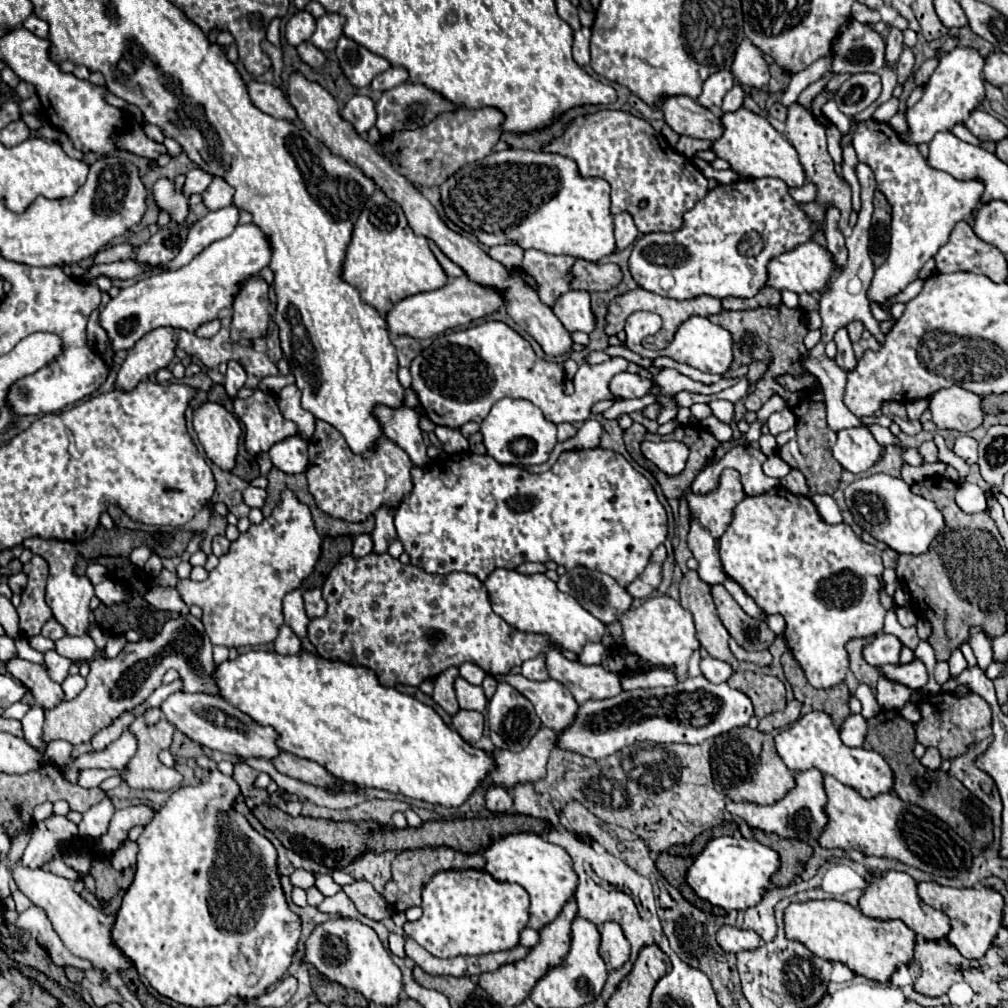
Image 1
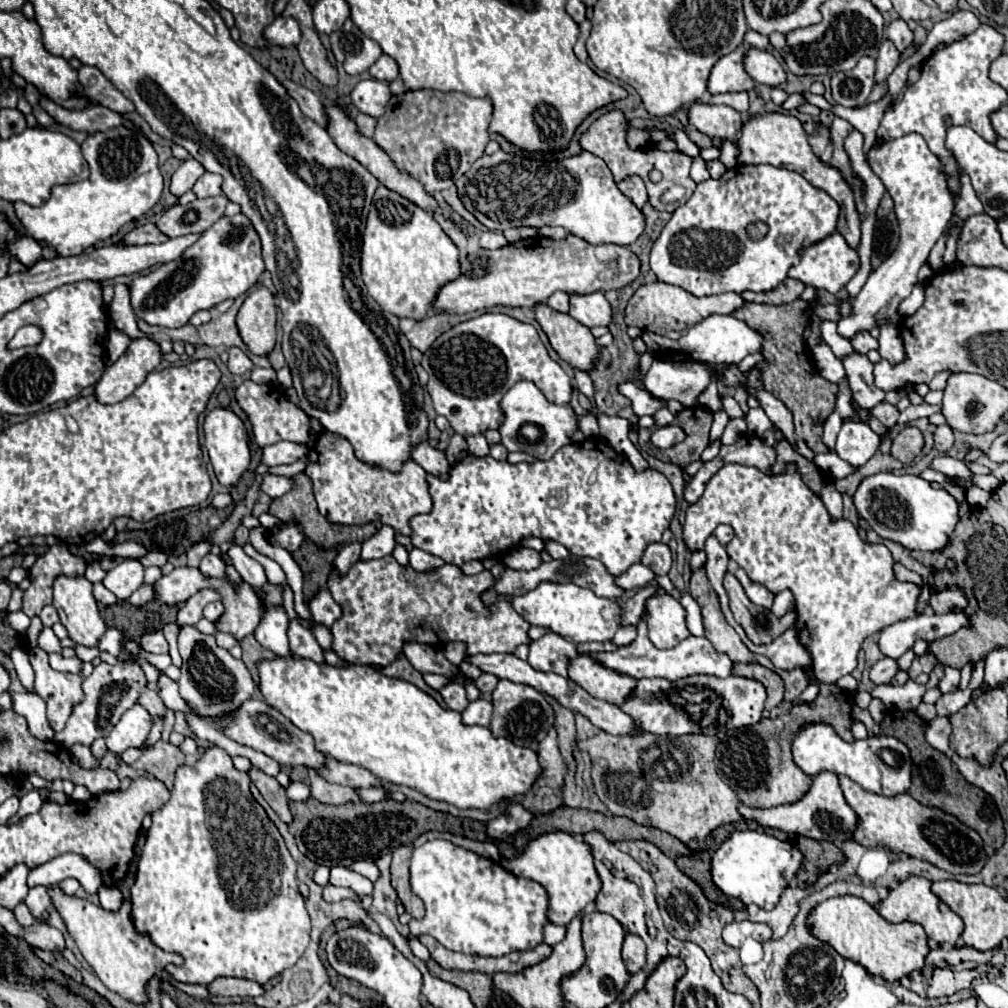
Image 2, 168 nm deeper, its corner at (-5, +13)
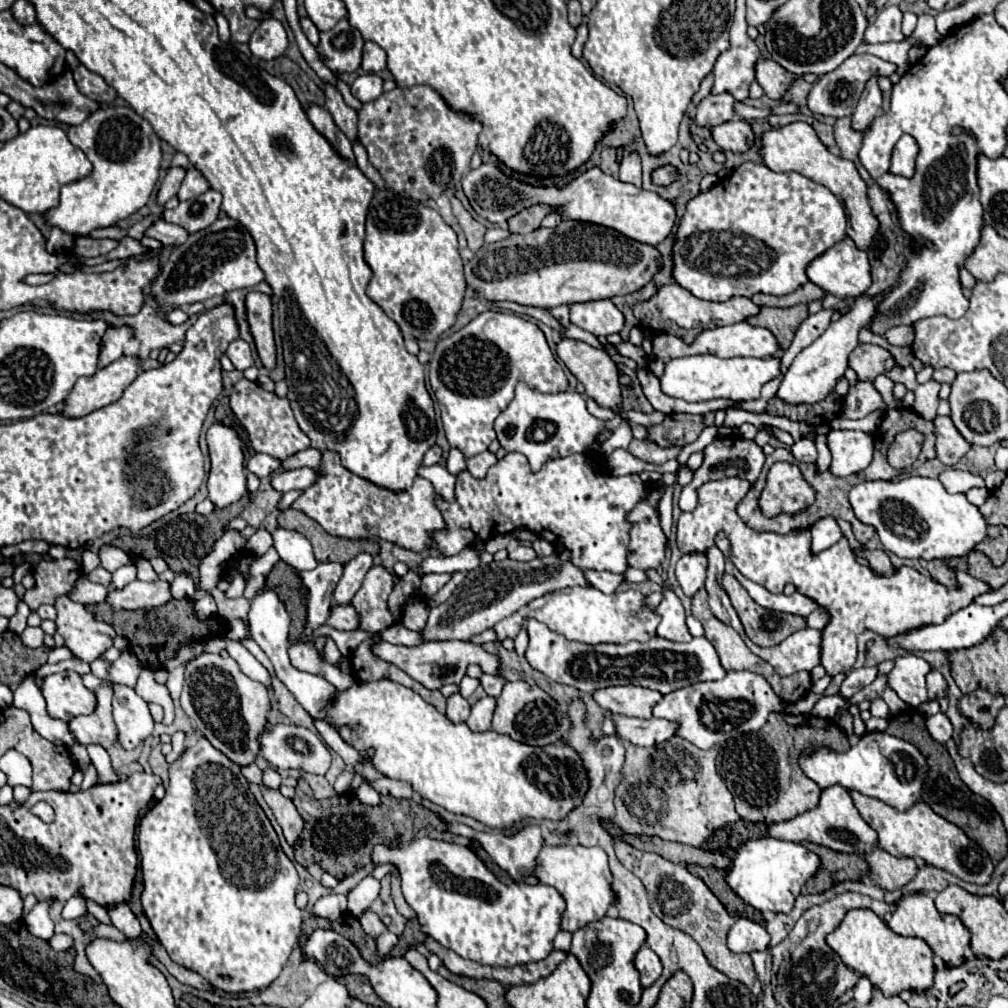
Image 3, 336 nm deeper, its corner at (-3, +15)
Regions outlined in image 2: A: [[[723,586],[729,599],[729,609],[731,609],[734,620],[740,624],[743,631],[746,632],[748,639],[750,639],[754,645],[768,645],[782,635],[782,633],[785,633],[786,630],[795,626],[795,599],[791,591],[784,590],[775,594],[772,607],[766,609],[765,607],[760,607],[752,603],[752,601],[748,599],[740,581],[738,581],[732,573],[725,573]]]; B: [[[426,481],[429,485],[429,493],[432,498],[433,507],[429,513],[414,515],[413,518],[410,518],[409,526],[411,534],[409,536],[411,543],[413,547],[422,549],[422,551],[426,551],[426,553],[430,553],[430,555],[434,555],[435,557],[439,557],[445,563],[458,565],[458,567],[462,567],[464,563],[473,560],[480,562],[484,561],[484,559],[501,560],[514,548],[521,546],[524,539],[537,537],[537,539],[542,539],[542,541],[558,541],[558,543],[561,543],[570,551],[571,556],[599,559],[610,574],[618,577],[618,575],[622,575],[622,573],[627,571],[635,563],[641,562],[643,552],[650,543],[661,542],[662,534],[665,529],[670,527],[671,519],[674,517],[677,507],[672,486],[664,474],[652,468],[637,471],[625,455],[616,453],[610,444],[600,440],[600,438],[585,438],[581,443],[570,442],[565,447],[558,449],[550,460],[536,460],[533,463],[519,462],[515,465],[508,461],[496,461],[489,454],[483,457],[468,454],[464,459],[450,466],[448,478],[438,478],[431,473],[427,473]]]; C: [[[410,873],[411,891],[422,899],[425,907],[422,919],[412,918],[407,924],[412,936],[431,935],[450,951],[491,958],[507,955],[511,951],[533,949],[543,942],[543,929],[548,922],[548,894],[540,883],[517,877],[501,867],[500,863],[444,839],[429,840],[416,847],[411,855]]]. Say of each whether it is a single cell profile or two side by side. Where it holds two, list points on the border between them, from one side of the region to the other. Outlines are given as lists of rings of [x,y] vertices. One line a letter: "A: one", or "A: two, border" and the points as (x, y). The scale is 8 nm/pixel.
A: two, border (769, 610), (777, 616), (782, 616), (790, 610), (794, 610)
B: one
C: one

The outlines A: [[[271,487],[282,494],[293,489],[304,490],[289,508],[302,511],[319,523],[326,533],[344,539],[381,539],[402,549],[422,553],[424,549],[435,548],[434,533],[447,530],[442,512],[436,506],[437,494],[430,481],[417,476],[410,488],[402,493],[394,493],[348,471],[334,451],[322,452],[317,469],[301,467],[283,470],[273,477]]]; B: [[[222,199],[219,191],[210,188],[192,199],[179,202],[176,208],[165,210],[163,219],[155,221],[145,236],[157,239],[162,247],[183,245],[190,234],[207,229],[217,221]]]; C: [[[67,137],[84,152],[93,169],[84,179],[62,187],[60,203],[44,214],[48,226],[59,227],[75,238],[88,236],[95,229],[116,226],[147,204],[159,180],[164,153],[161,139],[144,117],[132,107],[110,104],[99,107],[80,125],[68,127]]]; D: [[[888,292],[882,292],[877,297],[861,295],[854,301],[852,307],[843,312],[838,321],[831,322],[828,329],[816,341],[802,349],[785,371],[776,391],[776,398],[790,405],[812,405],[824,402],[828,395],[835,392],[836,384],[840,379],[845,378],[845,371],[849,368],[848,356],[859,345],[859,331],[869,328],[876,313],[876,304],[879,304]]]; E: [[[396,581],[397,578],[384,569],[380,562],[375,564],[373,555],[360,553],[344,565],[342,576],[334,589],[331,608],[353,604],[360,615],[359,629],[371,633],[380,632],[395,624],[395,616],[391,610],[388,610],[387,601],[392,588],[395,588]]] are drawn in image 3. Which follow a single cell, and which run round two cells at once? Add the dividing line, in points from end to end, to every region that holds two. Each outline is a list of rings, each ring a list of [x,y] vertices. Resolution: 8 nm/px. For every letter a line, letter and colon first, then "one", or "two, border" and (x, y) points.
A: two, border (317, 469), (319, 477), (304, 490)
B: two, border (162, 220), (179, 224), (191, 233)
C: one
D: one
E: two, border (374, 563), (365, 573), (359, 588), (350, 601), (351, 603)

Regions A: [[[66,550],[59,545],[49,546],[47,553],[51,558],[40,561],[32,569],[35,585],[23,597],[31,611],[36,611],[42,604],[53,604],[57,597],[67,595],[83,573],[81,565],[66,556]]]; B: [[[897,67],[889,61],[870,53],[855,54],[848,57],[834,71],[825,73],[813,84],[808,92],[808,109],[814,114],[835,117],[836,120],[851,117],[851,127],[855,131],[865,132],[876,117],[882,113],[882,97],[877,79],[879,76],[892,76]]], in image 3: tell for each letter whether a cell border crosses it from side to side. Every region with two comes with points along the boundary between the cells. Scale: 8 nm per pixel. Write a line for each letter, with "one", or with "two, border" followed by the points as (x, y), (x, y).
A: one
B: two, border (878, 76), (874, 75), (867, 81), (851, 116)

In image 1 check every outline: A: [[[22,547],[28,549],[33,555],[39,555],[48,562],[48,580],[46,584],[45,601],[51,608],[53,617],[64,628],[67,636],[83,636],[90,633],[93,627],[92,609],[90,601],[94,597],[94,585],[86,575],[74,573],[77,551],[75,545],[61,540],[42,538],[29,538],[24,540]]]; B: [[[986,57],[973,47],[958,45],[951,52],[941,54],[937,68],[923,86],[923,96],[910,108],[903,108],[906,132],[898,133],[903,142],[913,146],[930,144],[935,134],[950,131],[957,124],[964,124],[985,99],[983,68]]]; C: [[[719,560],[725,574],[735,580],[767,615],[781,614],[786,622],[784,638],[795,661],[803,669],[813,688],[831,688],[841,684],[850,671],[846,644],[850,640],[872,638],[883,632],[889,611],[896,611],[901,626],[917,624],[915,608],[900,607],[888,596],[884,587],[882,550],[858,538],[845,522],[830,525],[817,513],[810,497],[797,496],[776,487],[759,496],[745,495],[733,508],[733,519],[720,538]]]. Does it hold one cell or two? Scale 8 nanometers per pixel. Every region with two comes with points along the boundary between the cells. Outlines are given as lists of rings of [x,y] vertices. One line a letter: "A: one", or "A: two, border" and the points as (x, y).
A: one
B: one
C: one

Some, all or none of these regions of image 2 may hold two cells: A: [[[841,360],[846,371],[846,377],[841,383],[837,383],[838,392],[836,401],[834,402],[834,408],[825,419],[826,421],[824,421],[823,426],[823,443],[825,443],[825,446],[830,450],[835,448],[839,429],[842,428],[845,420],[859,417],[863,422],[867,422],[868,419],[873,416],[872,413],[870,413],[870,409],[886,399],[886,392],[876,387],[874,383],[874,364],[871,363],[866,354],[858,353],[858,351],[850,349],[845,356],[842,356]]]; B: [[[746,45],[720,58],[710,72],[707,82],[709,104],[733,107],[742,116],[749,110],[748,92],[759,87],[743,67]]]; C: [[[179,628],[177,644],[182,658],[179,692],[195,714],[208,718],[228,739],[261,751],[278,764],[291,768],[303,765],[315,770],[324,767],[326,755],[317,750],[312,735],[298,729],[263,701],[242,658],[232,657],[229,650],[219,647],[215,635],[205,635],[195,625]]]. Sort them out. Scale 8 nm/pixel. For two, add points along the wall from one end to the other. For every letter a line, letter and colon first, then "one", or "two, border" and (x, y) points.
A: two, border (846, 376), (851, 400), (859, 408), (869, 410)
B: two, border (747, 92), (745, 90), (735, 90), (708, 95)
C: two, border (257, 695), (250, 696), (235, 709), (208, 718)

